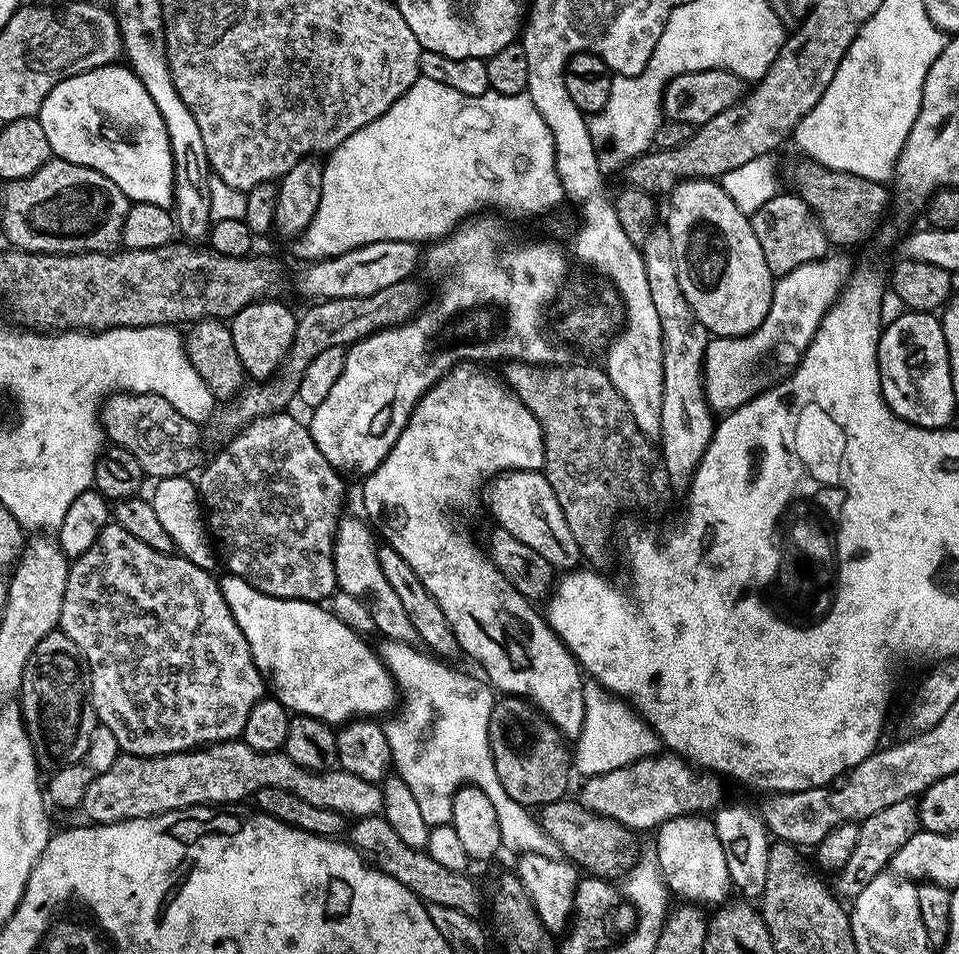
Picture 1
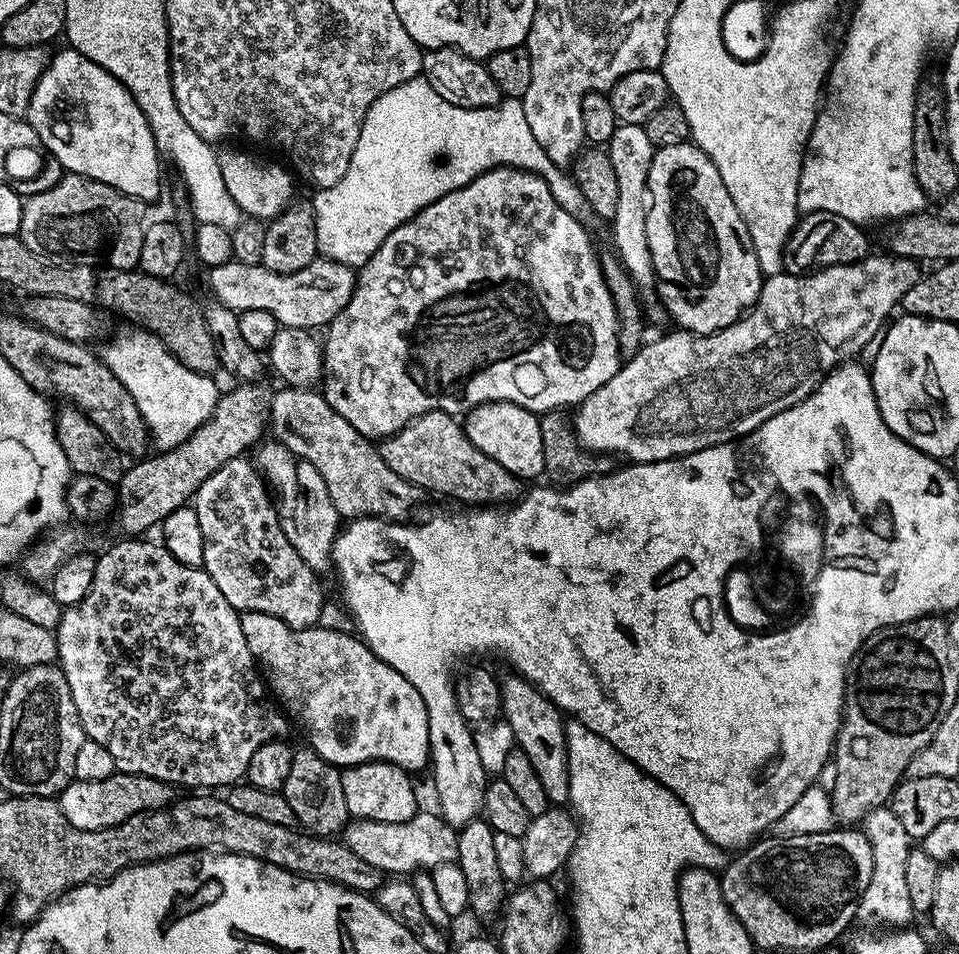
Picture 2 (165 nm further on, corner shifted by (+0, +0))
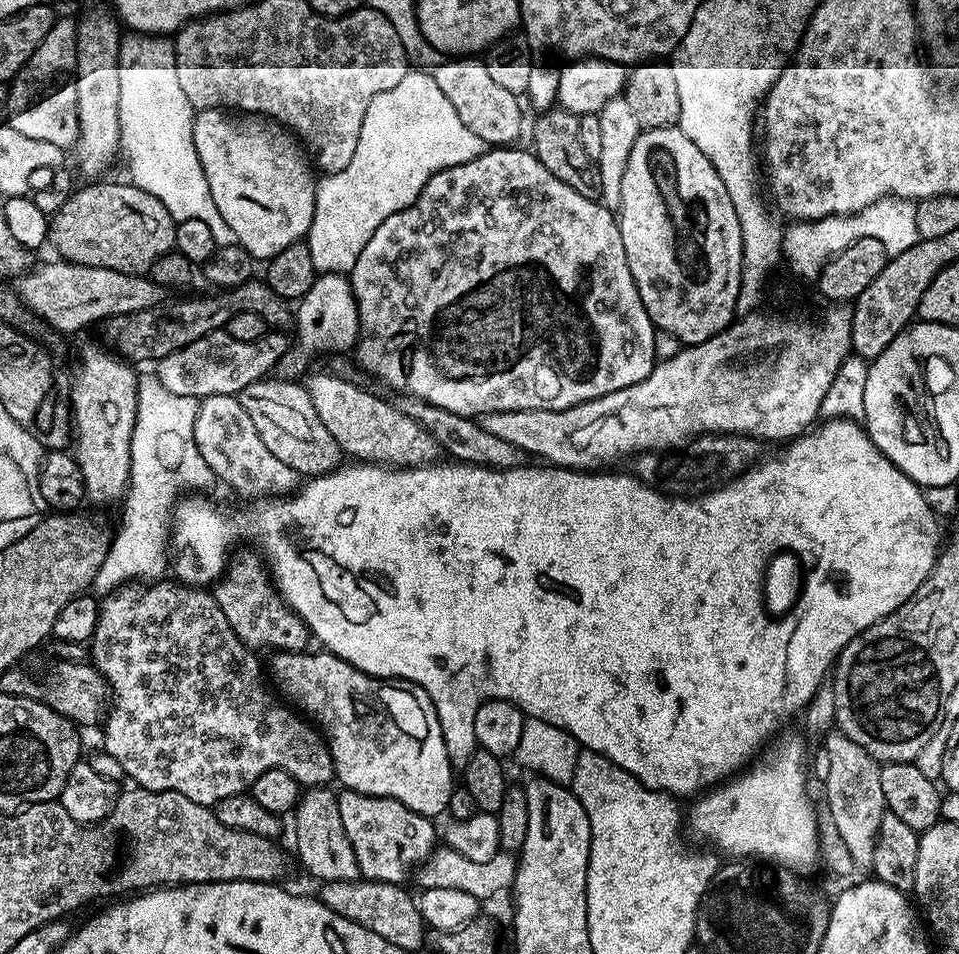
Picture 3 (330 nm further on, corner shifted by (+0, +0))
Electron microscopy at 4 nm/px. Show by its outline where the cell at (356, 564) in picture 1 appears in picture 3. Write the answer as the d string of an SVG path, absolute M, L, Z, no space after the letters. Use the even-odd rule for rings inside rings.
M203 397L195 419L194 438L199 454L210 466L213 477L246 497L246 500L283 498L299 487L299 473L270 453L265 442L259 438L254 422L243 409L239 397Z

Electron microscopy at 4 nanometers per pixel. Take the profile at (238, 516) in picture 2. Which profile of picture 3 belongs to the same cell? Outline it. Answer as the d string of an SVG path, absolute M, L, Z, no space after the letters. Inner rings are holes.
M240 556L234 560L225 567L224 575L214 588L218 606L222 614L226 614L226 622L230 622L234 634L238 634L243 644L253 650L272 648L273 653L305 651L310 641L308 627L276 591L267 567L252 556Z

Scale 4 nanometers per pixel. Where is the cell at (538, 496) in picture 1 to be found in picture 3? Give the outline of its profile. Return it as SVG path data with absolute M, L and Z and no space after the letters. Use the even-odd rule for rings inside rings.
M324 370L317 376L312 376L306 381L310 402L314 404L314 414L322 420L322 426L330 430L334 442L338 442L341 453L345 457L365 464L383 464L390 468L422 468L437 459L438 445L436 439L428 433L414 418L406 418L402 410L398 410L395 403L383 400L364 388L359 388L359 383L343 380L332 375L331 371Z

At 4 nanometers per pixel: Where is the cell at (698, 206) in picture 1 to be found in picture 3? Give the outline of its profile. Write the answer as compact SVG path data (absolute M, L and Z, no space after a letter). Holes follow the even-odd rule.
M678 126L670 128L645 128L634 142L634 150L630 150L630 162L626 162L626 174L622 174L622 198L618 209L618 223L622 234L622 246L626 246L626 262L630 262L630 274L638 286L638 294L650 314L652 323L657 329L669 332L672 336L684 340L685 345L701 344L712 336L724 331L733 323L736 316L736 299L740 289L740 275L744 269L744 251L742 250L742 230L738 226L738 214L734 210L734 202L730 202L730 194L726 194L726 186L722 186L722 178L718 178L718 170L702 154L690 138Z

